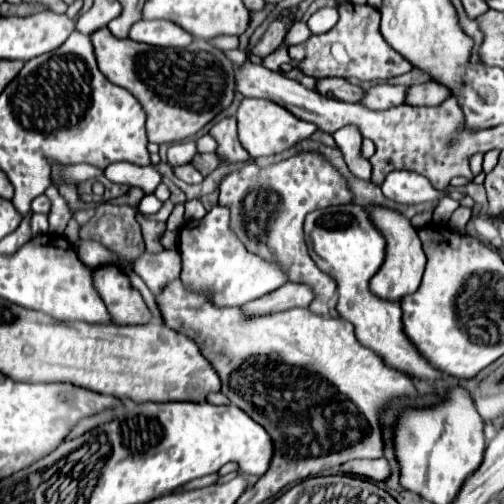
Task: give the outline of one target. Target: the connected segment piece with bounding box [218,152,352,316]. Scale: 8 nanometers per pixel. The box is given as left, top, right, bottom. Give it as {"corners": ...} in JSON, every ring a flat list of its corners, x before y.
{"corners":[[302,152,268,168,248,164,228,174,220,182,218,204,230,210,230,228,248,248,248,252,256,252,256,256,262,256,264,260,276,260,276,264,288,272,288,282,308,284,316,296,308,310,316,312,318,316,328,316,328,300,334,296,336,284,328,274,320,272,308,256,302,224,308,212,316,208,348,204,350,200,352,194,348,184,336,172,336,168,320,154]]}

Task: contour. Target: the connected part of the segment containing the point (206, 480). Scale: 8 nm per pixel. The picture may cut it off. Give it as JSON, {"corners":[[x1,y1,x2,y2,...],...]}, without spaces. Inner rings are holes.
{"corners":[[214,473,211,475,207,475,201,478,195,479,189,482,188,484,175,489,174,491,180,491,182,489,192,490,192,489,203,488,203,487,214,484,218,479,219,479,218,473]]}

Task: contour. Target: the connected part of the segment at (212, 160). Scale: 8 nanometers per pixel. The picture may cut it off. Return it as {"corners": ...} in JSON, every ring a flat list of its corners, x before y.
{"corners":[[197,153,194,156,191,164,204,176,208,176,211,172,213,172,218,166,220,162,215,153,207,153,207,154,199,154]]}

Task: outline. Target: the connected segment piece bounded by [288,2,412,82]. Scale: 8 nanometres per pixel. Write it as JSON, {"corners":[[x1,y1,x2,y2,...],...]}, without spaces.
{"corners":[[342,4,338,6,340,20,338,24,328,30,326,34,312,36,306,44,290,46,290,58,298,62,298,70,312,78,326,78,338,76,346,80,388,80,412,70,410,62,406,62,396,50,392,50,386,40,382,38,380,26,380,12,368,4]]}

